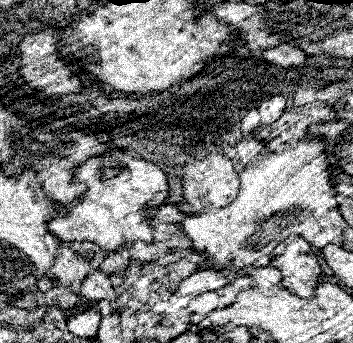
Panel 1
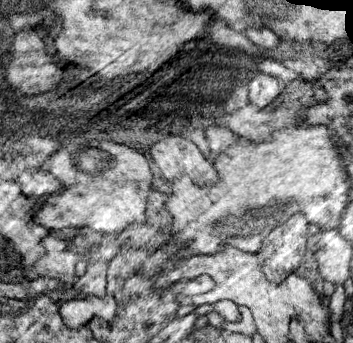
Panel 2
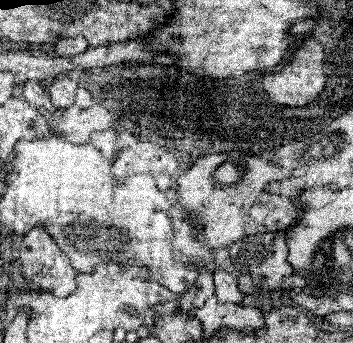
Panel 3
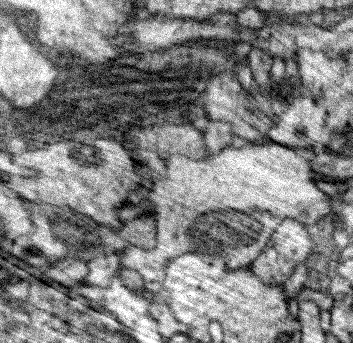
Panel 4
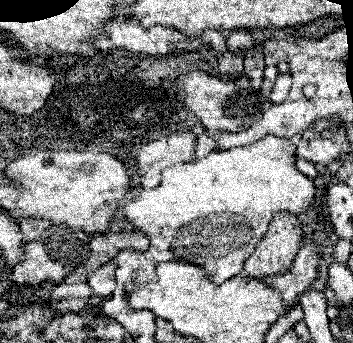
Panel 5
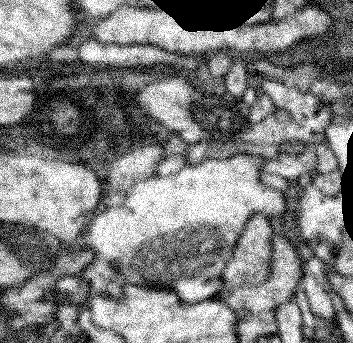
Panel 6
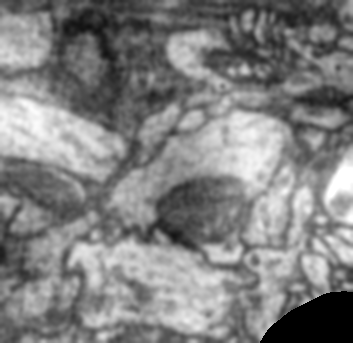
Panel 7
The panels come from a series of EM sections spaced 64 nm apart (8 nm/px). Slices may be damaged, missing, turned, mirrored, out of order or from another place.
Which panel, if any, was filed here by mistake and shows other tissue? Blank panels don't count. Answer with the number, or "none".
none

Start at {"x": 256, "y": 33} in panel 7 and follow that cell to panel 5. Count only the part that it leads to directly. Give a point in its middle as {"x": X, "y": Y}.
{"x": 254, "y": 64}

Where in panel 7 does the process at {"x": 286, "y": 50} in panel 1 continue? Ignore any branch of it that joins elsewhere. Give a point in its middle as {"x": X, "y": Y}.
{"x": 246, "y": 22}

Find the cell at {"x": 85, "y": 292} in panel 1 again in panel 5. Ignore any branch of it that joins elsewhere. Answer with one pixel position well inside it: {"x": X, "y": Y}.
{"x": 102, "y": 283}

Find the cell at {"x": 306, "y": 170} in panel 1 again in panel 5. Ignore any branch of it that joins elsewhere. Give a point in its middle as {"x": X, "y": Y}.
{"x": 212, "y": 212}

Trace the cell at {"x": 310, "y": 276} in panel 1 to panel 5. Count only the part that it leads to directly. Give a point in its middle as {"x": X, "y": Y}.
{"x": 276, "y": 254}

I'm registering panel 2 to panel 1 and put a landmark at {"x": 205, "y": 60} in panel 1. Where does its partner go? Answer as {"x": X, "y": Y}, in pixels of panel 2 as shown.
{"x": 198, "y": 46}

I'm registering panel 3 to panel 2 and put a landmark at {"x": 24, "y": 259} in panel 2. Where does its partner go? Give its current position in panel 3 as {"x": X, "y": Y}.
{"x": 300, "y": 269}

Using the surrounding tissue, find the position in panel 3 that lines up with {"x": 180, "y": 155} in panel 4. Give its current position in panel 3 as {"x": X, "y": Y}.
{"x": 145, "y": 168}

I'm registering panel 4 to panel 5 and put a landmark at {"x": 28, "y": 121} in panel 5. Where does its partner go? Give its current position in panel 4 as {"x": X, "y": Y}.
{"x": 24, "y": 115}

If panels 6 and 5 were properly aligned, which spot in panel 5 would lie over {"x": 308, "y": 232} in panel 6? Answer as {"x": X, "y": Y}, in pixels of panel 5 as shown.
{"x": 333, "y": 220}

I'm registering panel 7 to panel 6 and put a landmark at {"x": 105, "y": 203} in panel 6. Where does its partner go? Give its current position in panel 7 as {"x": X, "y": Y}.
{"x": 141, "y": 159}

